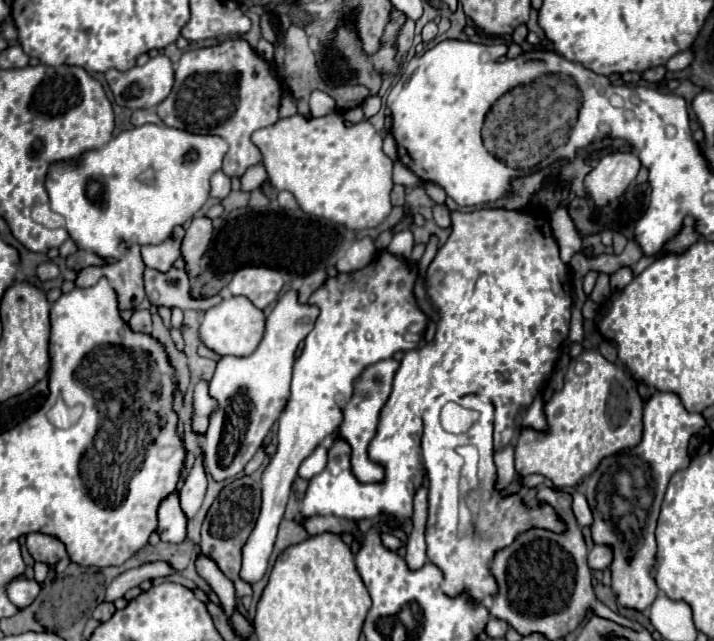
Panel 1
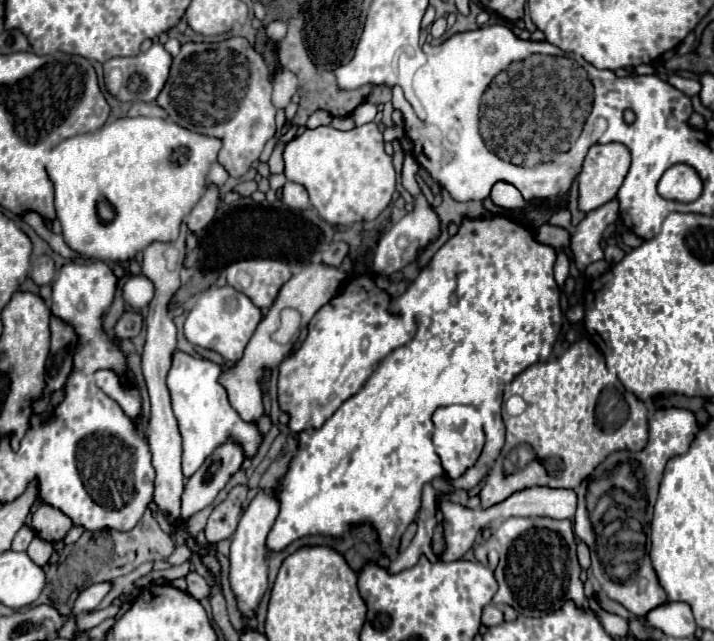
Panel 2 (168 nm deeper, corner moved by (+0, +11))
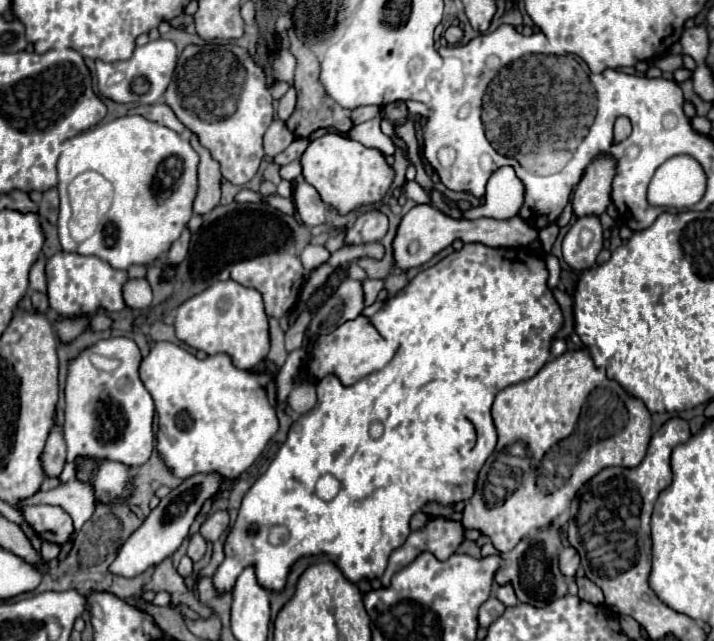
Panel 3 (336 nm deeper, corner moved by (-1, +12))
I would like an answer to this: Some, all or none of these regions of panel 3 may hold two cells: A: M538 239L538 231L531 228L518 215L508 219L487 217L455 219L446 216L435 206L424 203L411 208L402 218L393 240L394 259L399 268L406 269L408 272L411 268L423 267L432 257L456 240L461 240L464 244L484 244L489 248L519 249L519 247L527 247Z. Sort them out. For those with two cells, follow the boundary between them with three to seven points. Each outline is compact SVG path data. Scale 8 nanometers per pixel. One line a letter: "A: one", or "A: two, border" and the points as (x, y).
A: one

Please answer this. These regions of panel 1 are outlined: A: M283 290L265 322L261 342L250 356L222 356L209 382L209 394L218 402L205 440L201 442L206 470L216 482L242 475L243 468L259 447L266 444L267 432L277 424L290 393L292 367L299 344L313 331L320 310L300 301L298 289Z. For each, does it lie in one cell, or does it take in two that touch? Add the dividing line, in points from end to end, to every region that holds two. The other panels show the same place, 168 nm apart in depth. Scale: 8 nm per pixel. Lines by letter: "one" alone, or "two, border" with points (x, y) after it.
A: one

